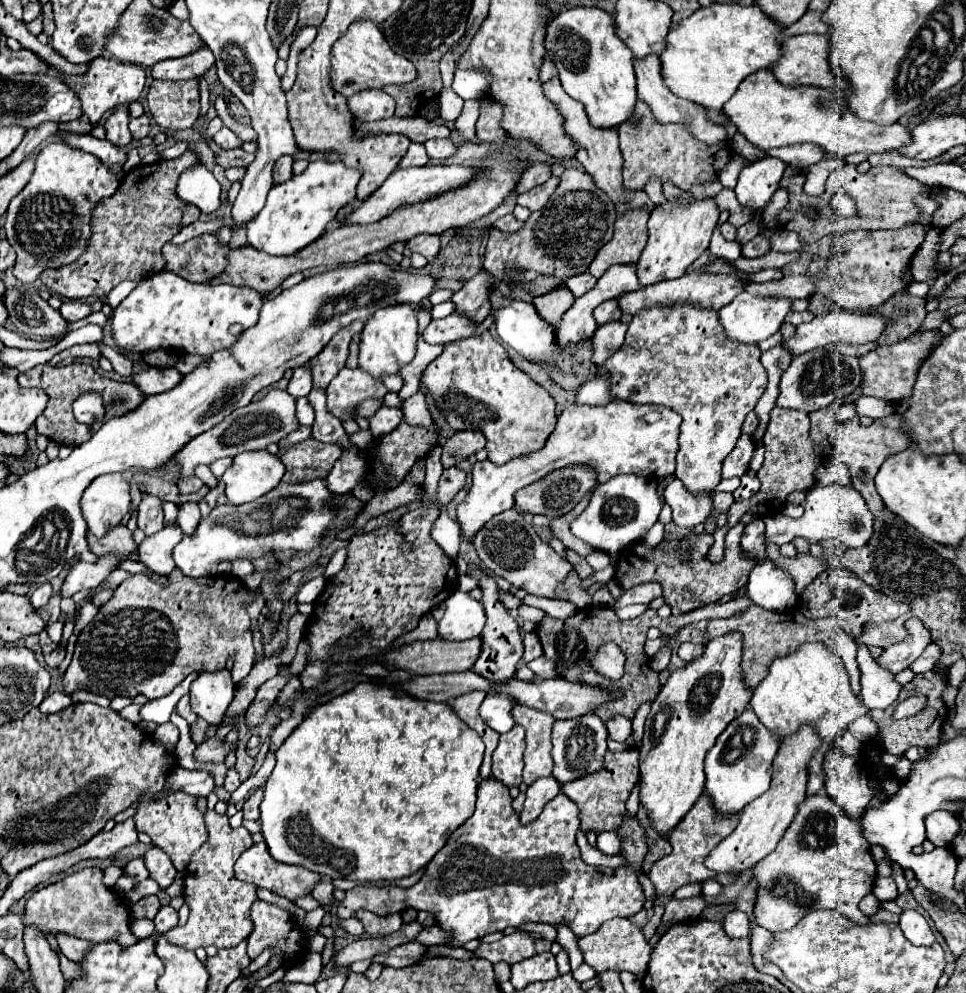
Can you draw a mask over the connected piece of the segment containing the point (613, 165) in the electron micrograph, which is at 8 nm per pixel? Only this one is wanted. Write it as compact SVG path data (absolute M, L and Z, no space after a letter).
M553 77L549 83L543 85L543 91L545 95L557 105L557 109L561 111L561 115L565 117L565 131L571 135L571 139L577 143L577 161L585 167L585 173L589 173L595 181L595 185L605 191L609 195L609 199L619 205L619 203L625 203L625 193L623 193L623 179L621 179L621 167L623 167L623 157L621 157L621 151L619 151L619 139L617 139L617 131L615 129L595 129L589 125L589 119L587 119L587 113L585 113L585 107L571 99L557 77Z

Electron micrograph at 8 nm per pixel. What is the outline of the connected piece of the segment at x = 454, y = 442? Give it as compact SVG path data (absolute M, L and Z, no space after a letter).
M457 431L445 445L441 453L443 469L457 465L461 459L471 457L485 447L485 435L481 431Z

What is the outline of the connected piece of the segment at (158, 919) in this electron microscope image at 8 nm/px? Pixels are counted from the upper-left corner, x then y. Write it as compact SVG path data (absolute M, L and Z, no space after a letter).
M169 905L167 907L161 907L159 913L155 915L153 923L155 923L155 931L159 935L163 935L165 931L171 931L177 925L177 911L173 907L169 907Z

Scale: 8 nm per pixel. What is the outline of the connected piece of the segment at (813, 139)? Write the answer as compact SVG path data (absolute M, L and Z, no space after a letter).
M769 69L749 75L737 95L725 103L725 115L737 125L739 133L759 149L785 147L795 143L813 143L845 159L851 153L883 153L899 151L909 143L909 129L903 125L875 125L871 121L857 119L845 105L841 93L819 87L781 87Z

